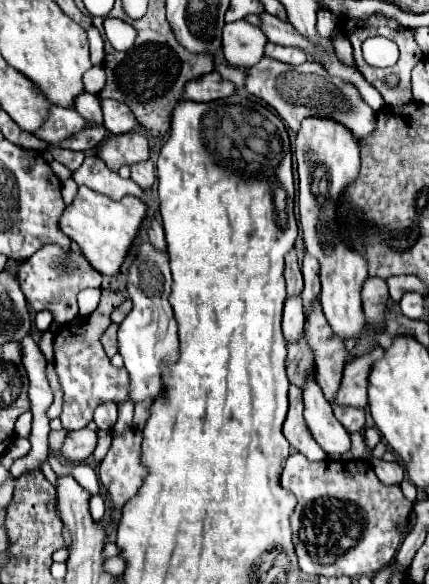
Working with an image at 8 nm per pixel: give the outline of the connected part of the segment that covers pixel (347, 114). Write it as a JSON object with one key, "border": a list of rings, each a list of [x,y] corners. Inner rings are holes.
{"border":[[[264,57],[260,63],[256,63],[256,67],[248,69],[246,89],[248,93],[272,105],[294,133],[300,131],[300,123],[308,117],[332,119],[344,125],[358,141],[368,139],[368,135],[372,135],[376,127],[376,111],[364,103],[358,89],[352,83],[346,83],[336,79],[334,75],[328,75],[328,71],[316,63],[306,61],[294,67],[294,65],[286,65],[276,59]]]}

